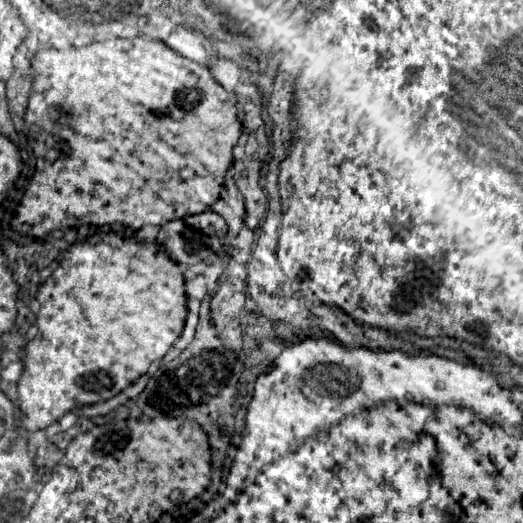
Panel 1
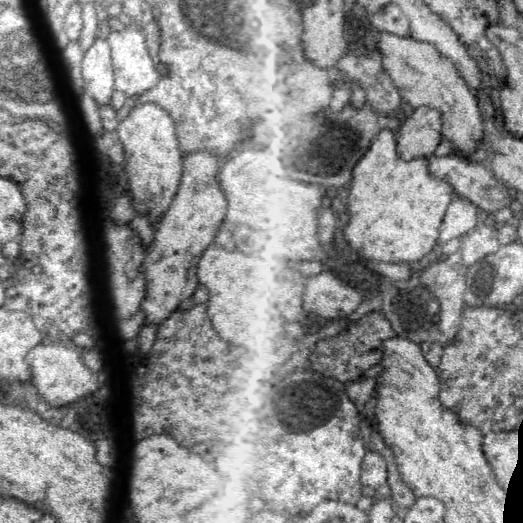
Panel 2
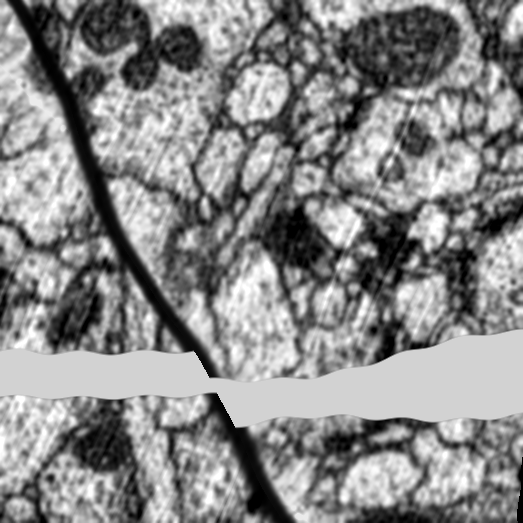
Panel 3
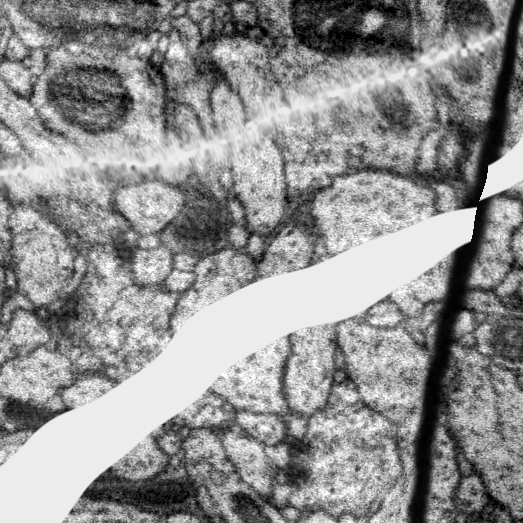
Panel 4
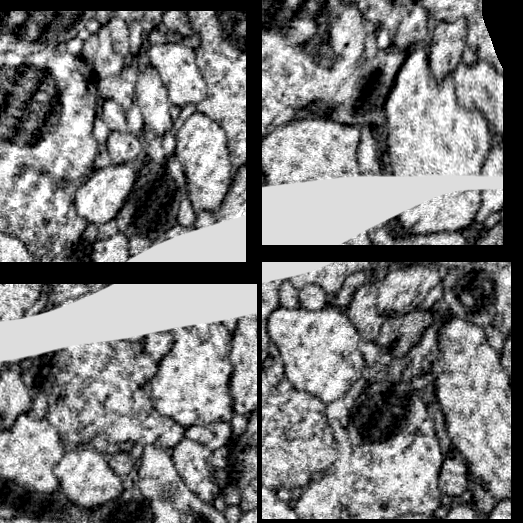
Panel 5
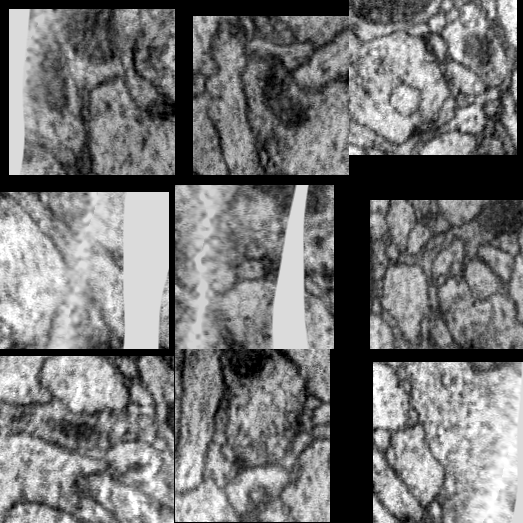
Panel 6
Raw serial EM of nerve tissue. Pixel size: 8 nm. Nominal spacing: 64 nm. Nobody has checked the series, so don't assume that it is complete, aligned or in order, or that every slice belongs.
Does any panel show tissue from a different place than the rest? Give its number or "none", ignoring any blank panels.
1

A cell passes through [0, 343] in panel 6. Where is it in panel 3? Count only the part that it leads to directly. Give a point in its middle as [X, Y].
[275, 436]

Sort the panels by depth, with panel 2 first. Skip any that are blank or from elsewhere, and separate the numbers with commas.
2, 5, 4, 3, 6

